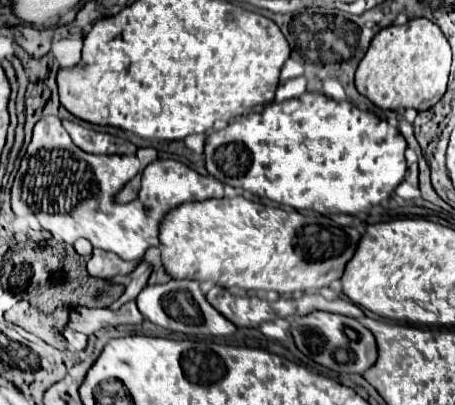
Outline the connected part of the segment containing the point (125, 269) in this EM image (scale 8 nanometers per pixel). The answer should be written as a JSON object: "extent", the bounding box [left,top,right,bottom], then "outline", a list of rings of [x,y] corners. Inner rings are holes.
{"extent":[88,249,136,279],"outline":[[[94,249],[92,257],[88,261],[88,275],[100,277],[100,279],[112,279],[116,275],[128,275],[132,273],[136,265],[132,261],[120,259],[116,253]]]}

